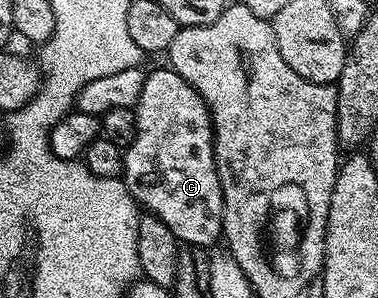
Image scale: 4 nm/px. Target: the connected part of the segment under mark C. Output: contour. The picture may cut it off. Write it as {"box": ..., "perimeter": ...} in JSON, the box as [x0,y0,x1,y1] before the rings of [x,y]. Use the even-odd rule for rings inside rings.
{"box":[122,70,224,249],"perimeter":[[[149,70],[145,74],[142,93],[134,108],[136,132],[124,151],[122,182],[137,204],[147,214],[158,216],[181,244],[192,249],[208,249],[215,239],[221,238],[224,229],[224,198],[212,148],[212,114],[204,98],[178,72],[163,70]]]}

